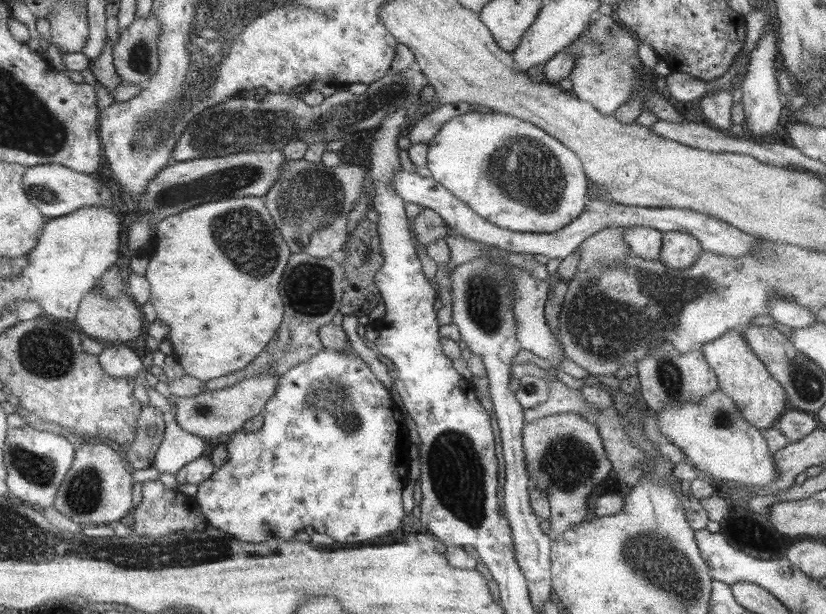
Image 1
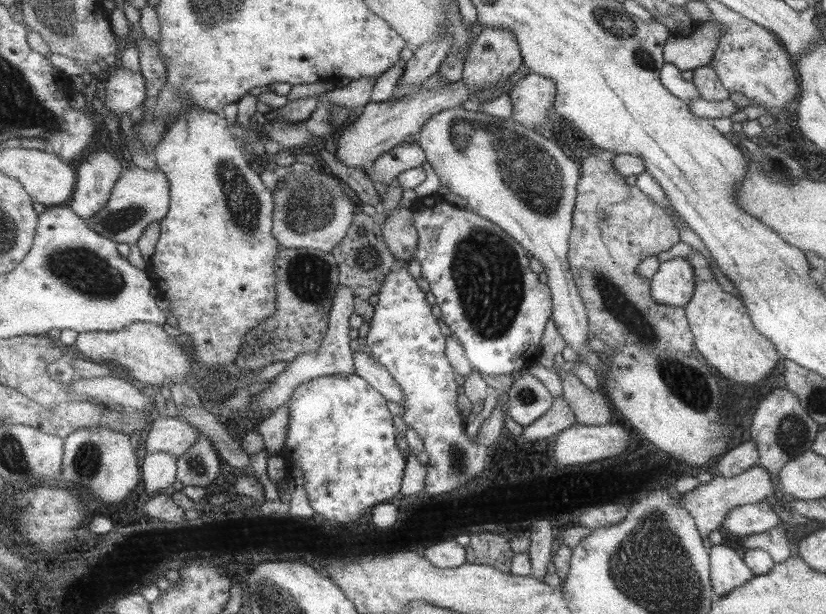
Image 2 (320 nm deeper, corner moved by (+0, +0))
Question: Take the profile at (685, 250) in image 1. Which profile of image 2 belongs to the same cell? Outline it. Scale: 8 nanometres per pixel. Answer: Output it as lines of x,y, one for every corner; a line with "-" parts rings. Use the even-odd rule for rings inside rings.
675,257
668,259
663,263
659,262
657,272
649,279
651,284
651,294
653,300
658,304
684,308
685,304
692,300
692,295
695,293
695,274
691,263
685,258

